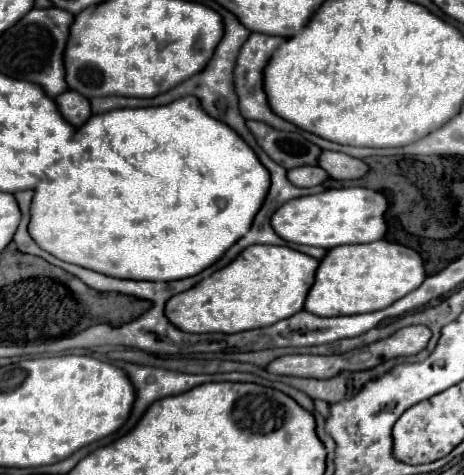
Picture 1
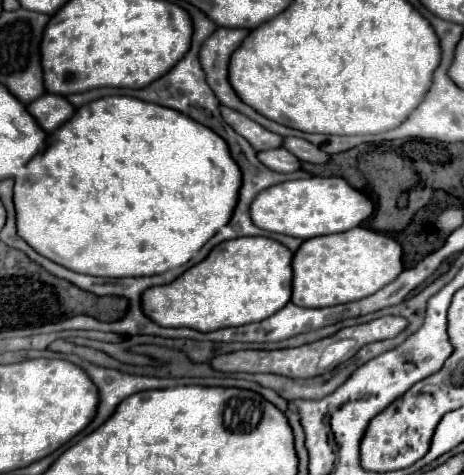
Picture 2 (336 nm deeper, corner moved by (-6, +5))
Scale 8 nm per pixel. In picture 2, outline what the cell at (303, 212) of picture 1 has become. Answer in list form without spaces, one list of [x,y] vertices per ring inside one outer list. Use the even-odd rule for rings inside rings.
[[[302,178],[280,182],[278,186],[270,186],[262,190],[250,204],[252,222],[270,232],[288,234],[296,238],[314,238],[324,234],[346,232],[350,228],[360,226],[374,212],[374,204],[354,190],[344,178]]]

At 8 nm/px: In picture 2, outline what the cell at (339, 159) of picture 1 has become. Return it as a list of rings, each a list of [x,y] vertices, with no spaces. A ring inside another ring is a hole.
[[[288,136],[288,138],[284,138],[282,146],[284,146],[286,150],[290,150],[298,160],[312,162],[312,164],[324,164],[324,162],[328,162],[328,154],[322,152],[318,146],[310,144],[308,140],[304,140],[304,138]]]

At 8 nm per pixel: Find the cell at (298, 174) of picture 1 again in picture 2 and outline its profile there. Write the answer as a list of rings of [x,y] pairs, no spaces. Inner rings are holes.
[[[284,148],[278,150],[266,150],[266,152],[258,152],[258,160],[268,166],[274,172],[296,172],[300,168],[298,158],[294,158],[294,154],[290,154]]]

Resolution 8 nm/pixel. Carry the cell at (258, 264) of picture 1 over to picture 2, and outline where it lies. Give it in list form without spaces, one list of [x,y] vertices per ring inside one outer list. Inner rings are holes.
[[[242,236],[234,240],[220,242],[210,250],[210,254],[180,274],[174,282],[164,286],[152,286],[142,294],[142,312],[158,326],[170,328],[194,328],[198,332],[214,332],[228,326],[244,326],[250,322],[260,322],[290,302],[292,294],[292,252],[276,240],[262,236]]]

